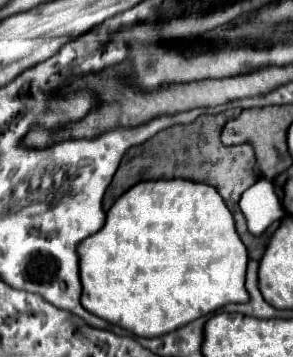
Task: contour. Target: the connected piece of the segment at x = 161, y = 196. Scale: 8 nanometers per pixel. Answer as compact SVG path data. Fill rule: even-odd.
M156 179L156 181L140 181L140 183L132 185L132 189L122 193L122 197L116 199L114 205L108 209L106 223L102 225L102 229L96 231L94 235L86 237L78 245L78 257L80 257L80 281L82 281L82 299L80 299L82 307L86 311L98 315L100 319L106 319L108 323L120 325L122 329L136 333L138 337L160 337L160 335L166 335L170 331L184 327L186 323L190 323L202 315L212 313L214 309L218 309L226 303L246 303L248 301L248 293L244 287L244 275L246 275L246 263L248 263L246 247L234 229L234 217L228 211L224 199L220 197L220 193L214 187L210 187L206 183L196 183L196 181L188 181L188 179Z

